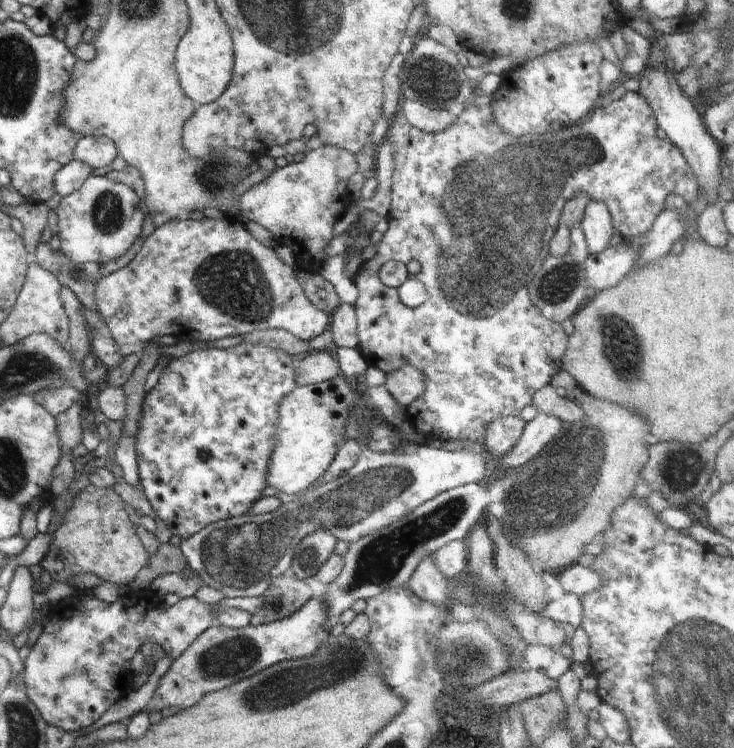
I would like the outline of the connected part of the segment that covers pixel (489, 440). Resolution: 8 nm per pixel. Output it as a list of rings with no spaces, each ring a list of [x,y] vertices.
[[[504,416],[490,422],[482,446],[499,459],[508,454],[522,436],[525,421],[517,416]]]

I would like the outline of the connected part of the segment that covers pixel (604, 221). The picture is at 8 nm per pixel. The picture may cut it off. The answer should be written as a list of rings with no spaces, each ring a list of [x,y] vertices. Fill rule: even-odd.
[[[591,200],[586,207],[584,216],[580,221],[582,232],[586,236],[590,254],[602,252],[610,244],[614,234],[612,216],[608,204],[602,200]]]

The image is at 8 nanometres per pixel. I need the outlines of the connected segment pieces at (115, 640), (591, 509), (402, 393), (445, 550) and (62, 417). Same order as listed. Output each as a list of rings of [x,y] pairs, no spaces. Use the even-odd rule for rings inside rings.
[[[76,589],[71,596],[47,606],[42,632],[24,660],[23,674],[28,698],[40,710],[48,725],[65,732],[87,728],[100,720],[110,706],[128,694],[133,677],[129,669],[130,660],[146,640],[154,640],[162,646],[170,660],[176,660],[202,632],[215,624],[216,608],[230,606],[252,615],[262,608],[262,604],[262,597],[234,597],[218,604],[206,604],[194,597],[183,597],[174,606],[163,607],[158,602],[158,596],[152,594],[152,589],[132,592],[132,596],[118,595],[116,602],[107,603]]]
[[[564,369],[560,370],[556,376],[553,376],[551,384],[554,387],[564,387],[564,390],[567,392],[566,397],[580,408],[584,418],[582,418],[580,422],[574,422],[564,436],[555,440],[555,444],[550,450],[548,450],[550,446],[546,445],[546,452],[536,455],[529,463],[522,466],[519,470],[516,470],[518,478],[516,478],[516,481],[512,484],[511,492],[509,497],[506,497],[505,502],[490,502],[486,507],[493,517],[505,519],[508,522],[512,531],[516,534],[516,542],[514,542],[514,544],[518,544],[526,554],[530,554],[530,561],[535,563],[534,568],[547,574],[560,572],[560,570],[564,570],[568,568],[568,566],[572,566],[575,562],[578,562],[579,557],[584,552],[585,545],[599,539],[599,537],[610,528],[611,516],[614,510],[616,510],[616,506],[620,506],[626,498],[629,498],[636,488],[642,469],[646,466],[646,462],[648,462],[648,450],[646,450],[646,448],[648,448],[648,442],[652,441],[650,424],[648,424],[646,418],[640,418],[640,416],[628,412],[626,408],[616,406],[614,402],[610,404],[610,402],[604,402],[600,400],[600,398],[588,394],[588,392],[584,391],[583,388],[578,385],[578,382],[568,374],[568,371]]]
[[[406,363],[401,365],[398,370],[386,374],[384,388],[399,405],[407,407],[424,394],[426,376],[422,370]]]
[[[465,540],[444,544],[431,556],[436,568],[446,580],[454,580],[468,568],[468,546]]]
[[[76,402],[68,410],[55,416],[56,434],[60,441],[60,448],[66,449],[64,454],[71,453],[72,450],[82,443],[82,402]]]

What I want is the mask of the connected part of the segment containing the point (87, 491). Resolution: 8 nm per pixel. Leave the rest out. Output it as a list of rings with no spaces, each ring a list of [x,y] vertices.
[[[88,485],[73,499],[62,524],[52,534],[49,551],[40,562],[54,582],[69,584],[76,574],[96,574],[103,581],[128,584],[150,562],[150,555],[136,534],[136,518],[129,518],[124,501],[114,490]]]

